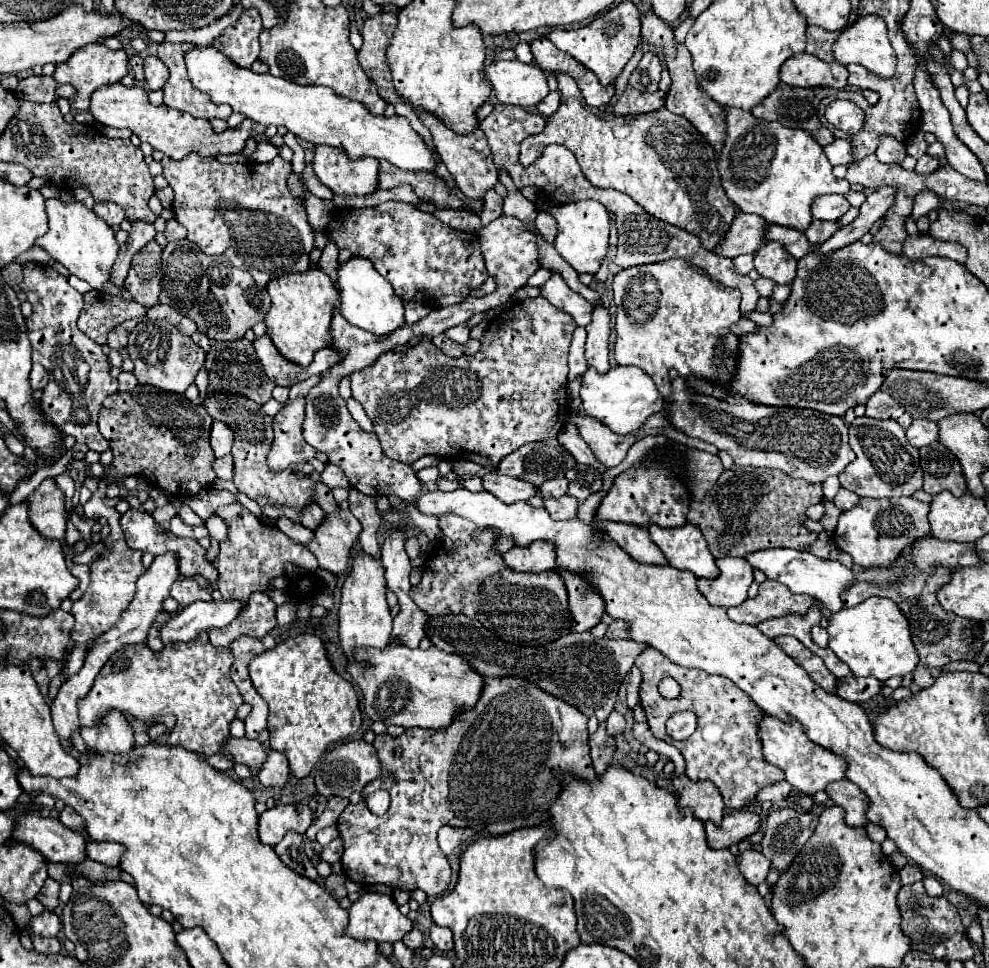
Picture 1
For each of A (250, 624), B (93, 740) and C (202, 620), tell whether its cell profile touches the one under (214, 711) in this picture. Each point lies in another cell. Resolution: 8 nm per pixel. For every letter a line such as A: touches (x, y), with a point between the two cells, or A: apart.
A: touches (212, 642)
B: touches (103, 716)
C: touches (185, 641)

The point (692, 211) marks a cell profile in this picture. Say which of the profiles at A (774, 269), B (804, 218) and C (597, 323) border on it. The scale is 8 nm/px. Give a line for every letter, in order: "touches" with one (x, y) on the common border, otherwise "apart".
A: apart
B: touches (721, 185)
C: apart

